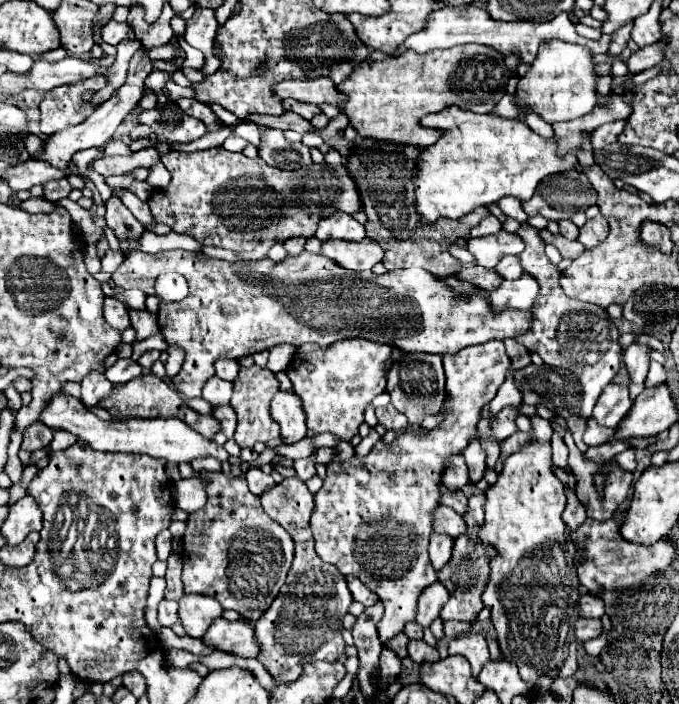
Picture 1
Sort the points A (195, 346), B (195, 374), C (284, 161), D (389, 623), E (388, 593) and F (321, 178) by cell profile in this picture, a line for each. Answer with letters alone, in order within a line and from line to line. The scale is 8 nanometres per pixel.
A B
C
D E
F

